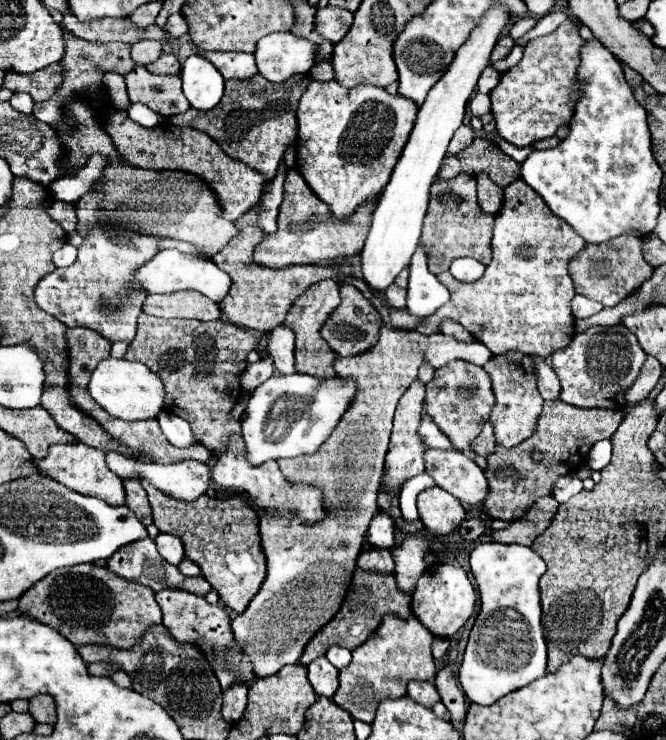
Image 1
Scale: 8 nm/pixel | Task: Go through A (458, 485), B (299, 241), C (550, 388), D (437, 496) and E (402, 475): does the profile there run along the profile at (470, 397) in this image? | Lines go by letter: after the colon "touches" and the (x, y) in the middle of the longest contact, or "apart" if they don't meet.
A: touches (462, 452)
B: apart
C: apart
D: apart
E: touches (424, 397)

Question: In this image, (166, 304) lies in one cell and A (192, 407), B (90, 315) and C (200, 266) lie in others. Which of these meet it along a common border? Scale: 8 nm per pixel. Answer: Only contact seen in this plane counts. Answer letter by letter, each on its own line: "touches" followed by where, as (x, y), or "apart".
A: touches (179, 317)
B: touches (143, 302)
C: touches (201, 293)

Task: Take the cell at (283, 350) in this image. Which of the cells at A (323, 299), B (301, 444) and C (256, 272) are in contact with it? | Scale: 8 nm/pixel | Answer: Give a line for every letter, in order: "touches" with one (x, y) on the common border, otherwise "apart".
A: touches (294, 345)
B: touches (285, 374)
C: touches (275, 326)

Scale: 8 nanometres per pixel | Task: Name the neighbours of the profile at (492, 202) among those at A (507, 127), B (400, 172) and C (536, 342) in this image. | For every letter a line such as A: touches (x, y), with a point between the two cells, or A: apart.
A: apart
B: apart
C: touches (502, 202)

